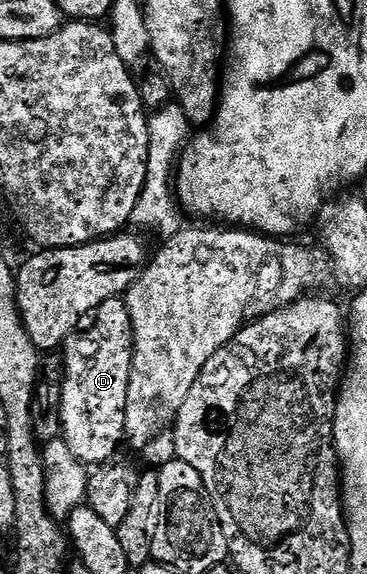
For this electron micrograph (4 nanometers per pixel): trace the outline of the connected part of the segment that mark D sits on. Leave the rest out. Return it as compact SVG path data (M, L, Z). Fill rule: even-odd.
M120 297L106 299L96 308L92 326L68 338L62 346L64 359L64 386L62 387L62 427L61 434L66 447L79 461L89 467L102 464L117 456L116 449L125 440L126 391L132 370L132 324L128 314L128 304Z

